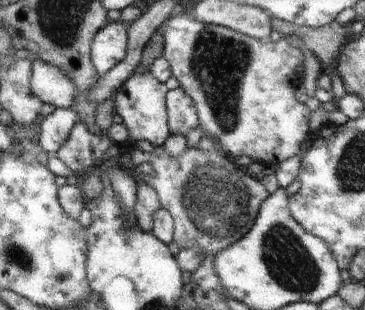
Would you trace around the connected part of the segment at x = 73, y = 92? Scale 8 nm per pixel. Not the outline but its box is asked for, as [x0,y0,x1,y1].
[31,60,78,109]

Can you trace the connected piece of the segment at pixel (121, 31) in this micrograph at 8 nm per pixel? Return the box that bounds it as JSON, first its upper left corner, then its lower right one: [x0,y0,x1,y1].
[93,21,131,75]

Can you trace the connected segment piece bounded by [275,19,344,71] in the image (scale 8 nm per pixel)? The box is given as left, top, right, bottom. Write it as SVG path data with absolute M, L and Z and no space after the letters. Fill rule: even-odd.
M276 19L275 28L282 36L297 35L316 55L325 71L333 67L330 62L338 56L338 50L344 44L344 28L338 22L325 27L309 28Z

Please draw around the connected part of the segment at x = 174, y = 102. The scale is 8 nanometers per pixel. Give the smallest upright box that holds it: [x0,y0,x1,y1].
[167,86,201,136]

